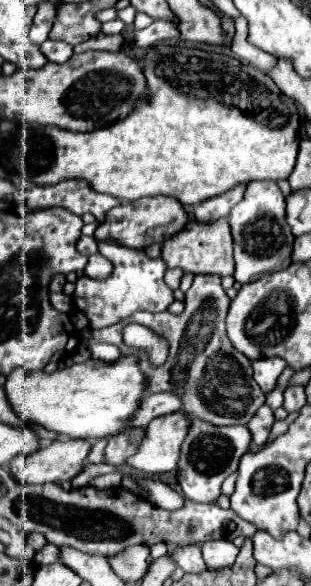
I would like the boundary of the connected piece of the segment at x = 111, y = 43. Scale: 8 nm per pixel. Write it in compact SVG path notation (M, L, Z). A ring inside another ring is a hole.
M100 33L98 37L92 37L80 45L74 47L74 53L84 53L84 51L120 51L124 45L124 37L122 35L104 35Z

